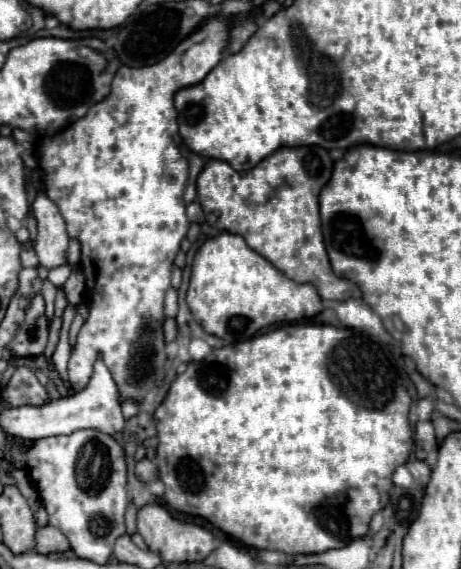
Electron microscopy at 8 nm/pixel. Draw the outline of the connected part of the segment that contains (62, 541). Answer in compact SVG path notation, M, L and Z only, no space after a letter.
M37 527L37 537L35 537L35 549L39 553L57 553L57 551L67 551L69 541L67 537L55 529L55 527Z

